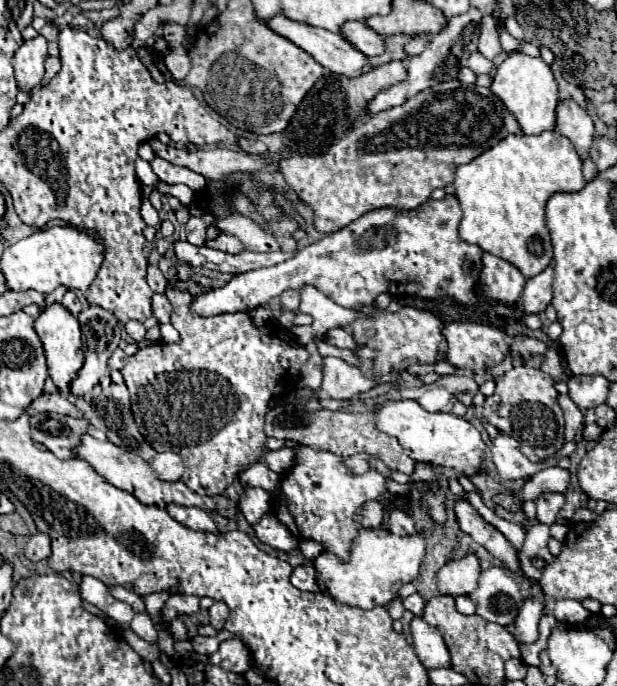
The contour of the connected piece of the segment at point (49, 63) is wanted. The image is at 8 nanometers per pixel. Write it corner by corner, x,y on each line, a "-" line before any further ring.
46,58
46,74
44,74
44,78
42,78
42,84
46,86
61,69
61,62
59,58

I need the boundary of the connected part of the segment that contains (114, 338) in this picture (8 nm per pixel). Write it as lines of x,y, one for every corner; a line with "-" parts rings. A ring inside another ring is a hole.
84,306
84,310
82,310
80,316
78,316
78,322
80,322
80,328
82,328
82,342
84,342
86,360
84,360
84,366
82,366
82,370
78,372
76,380
72,382
70,394
74,394
74,396
84,396
84,394
88,394
88,392
100,382
100,378
108,372
108,358
110,358
110,354
112,354
112,352
118,348
118,344
120,344
122,326
120,326
120,320
118,320
110,310
104,310
102,306

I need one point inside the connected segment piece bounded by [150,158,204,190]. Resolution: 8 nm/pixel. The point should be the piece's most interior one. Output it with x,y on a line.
167,172

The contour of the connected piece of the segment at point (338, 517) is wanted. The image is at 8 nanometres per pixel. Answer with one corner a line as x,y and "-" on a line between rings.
296,446
294,452
294,466
284,472
280,492
272,502
274,516
292,532
296,540
316,540
324,550
336,554
340,562
348,562
350,550
360,536
360,530
364,530
364,526
356,522
354,516
366,502
378,500
388,490
386,478
376,470
356,476
346,468
342,456
328,450

